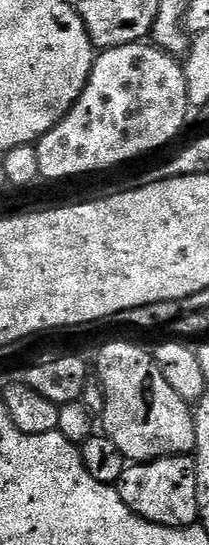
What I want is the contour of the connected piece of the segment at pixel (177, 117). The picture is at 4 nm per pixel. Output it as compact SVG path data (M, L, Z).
M149 41L133 42L101 51L94 59L88 84L74 107L36 143L42 178L58 182L61 178L78 178L81 174L110 170L133 158L142 158L168 145L185 128L186 113L191 113L191 110L186 67L175 55Z

